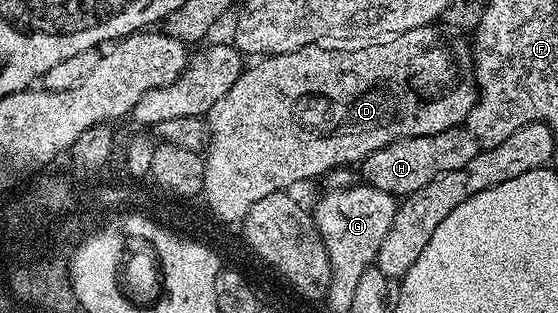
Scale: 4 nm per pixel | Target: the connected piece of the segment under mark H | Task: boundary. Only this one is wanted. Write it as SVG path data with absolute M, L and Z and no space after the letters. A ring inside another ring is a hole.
M465 128L436 132L432 136L412 136L404 140L396 140L369 154L360 164L360 174L362 170L363 176L366 177L363 178L365 185L380 188L380 192L388 192L395 196L409 196L424 188L424 184L432 184L436 176L444 176L444 172L456 172L456 168L464 168L464 164L468 164L468 160L472 160L472 156L476 156L479 149L478 141Z

